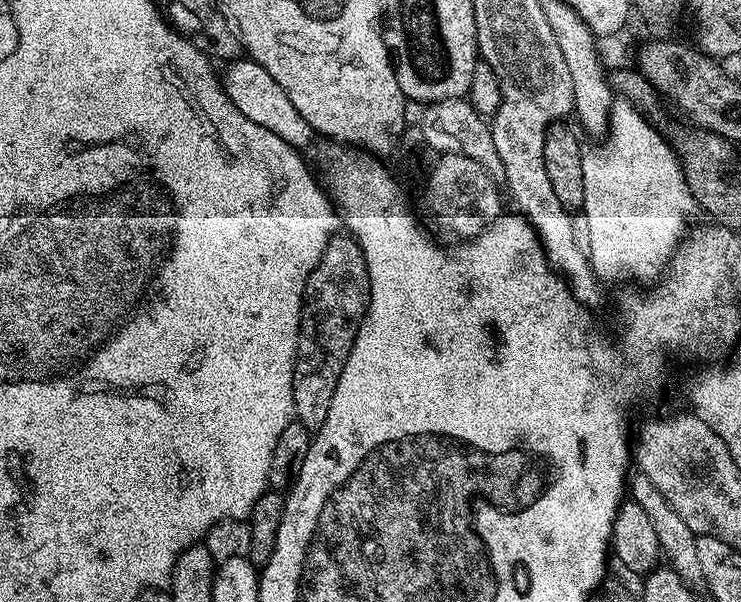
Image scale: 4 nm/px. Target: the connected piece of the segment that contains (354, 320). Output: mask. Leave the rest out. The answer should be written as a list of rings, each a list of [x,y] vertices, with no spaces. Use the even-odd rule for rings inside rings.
[[[337,234],[329,240],[318,266],[314,266],[304,287],[304,305],[300,311],[300,336],[296,340],[296,365],[292,375],[295,419],[313,434],[320,429],[322,422],[326,422],[326,414],[330,414],[330,402],[334,398],[338,378],[342,378],[346,358],[354,346],[360,323],[364,320],[364,315],[368,310],[370,278],[366,270],[364,255],[355,240],[342,236],[342,234]]]

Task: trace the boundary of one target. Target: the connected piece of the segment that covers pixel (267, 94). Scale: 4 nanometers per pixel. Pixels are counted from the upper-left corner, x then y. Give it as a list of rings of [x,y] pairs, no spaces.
[[[237,58],[225,68],[228,69],[222,72],[222,87],[230,102],[234,102],[234,106],[242,110],[242,114],[246,114],[250,122],[266,126],[266,130],[278,134],[278,138],[282,138],[282,142],[286,142],[291,148],[304,150],[314,138],[314,131],[306,118],[302,118],[302,114],[294,110],[286,90],[282,90],[282,86],[278,86],[278,82],[274,82],[274,78],[270,78],[270,74],[266,74],[266,70],[258,66],[254,59]]]

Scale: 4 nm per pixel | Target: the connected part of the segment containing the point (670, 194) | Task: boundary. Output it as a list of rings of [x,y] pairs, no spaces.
[[[613,99],[612,110],[608,113],[608,130],[601,139],[605,140],[597,148],[589,147],[582,158],[582,182],[586,186],[582,217],[588,223],[586,248],[590,253],[592,269],[601,281],[655,281],[665,271],[673,252],[685,239],[689,227],[688,215],[694,211],[694,203],[683,176],[681,157],[673,145],[671,148],[664,141],[658,129],[630,101]]]

